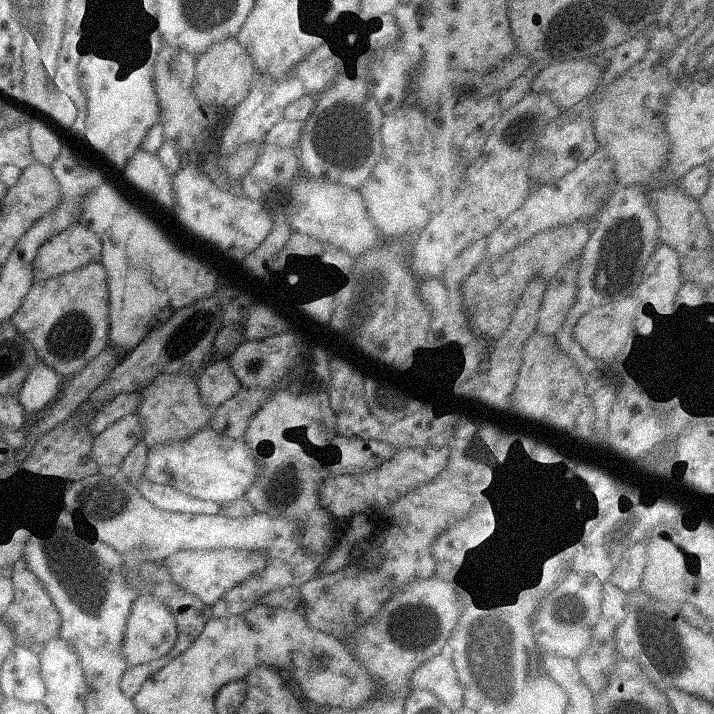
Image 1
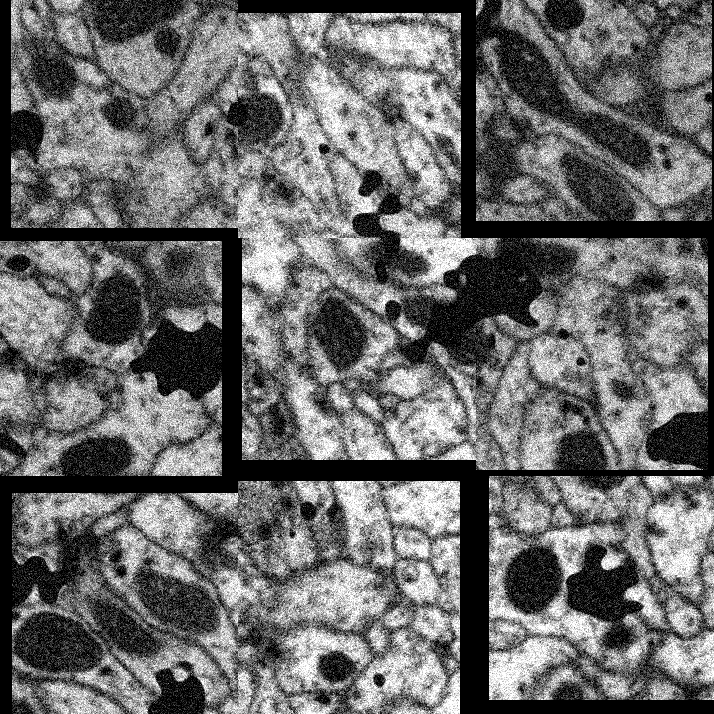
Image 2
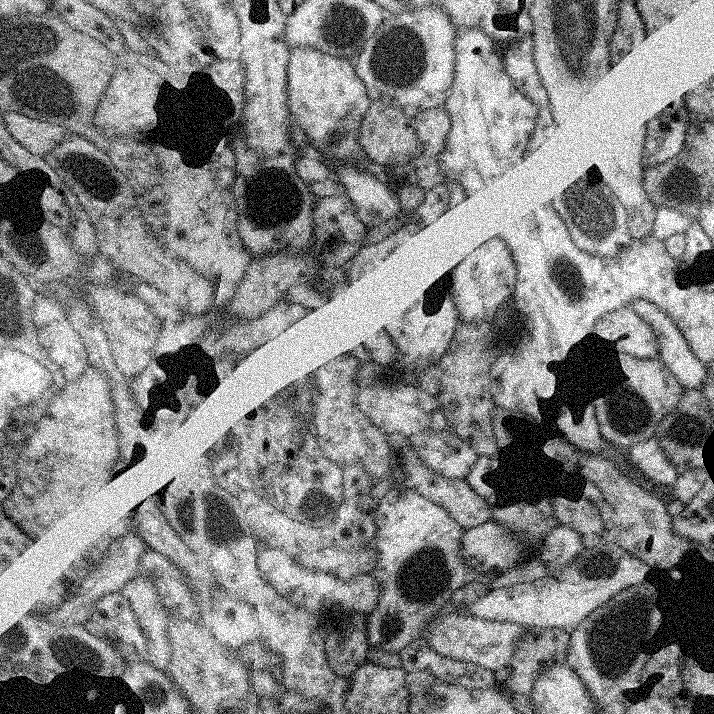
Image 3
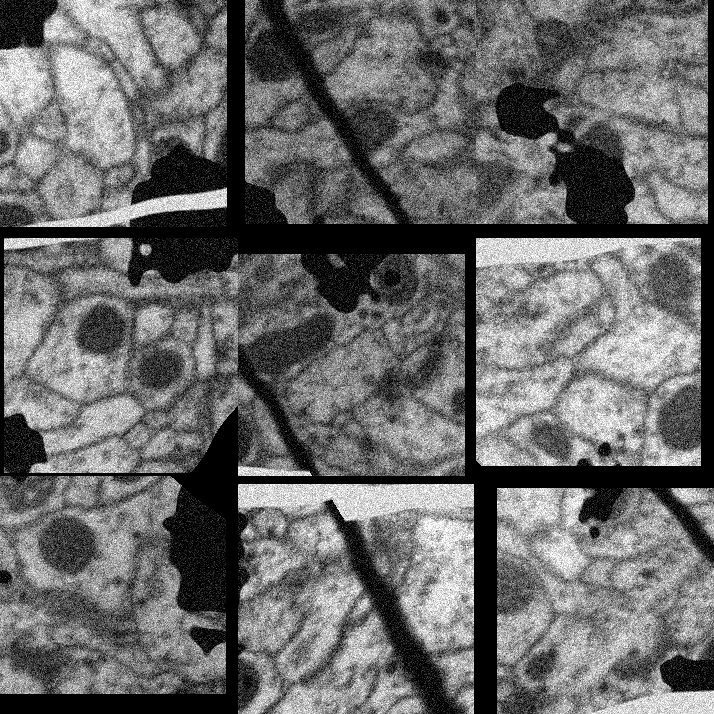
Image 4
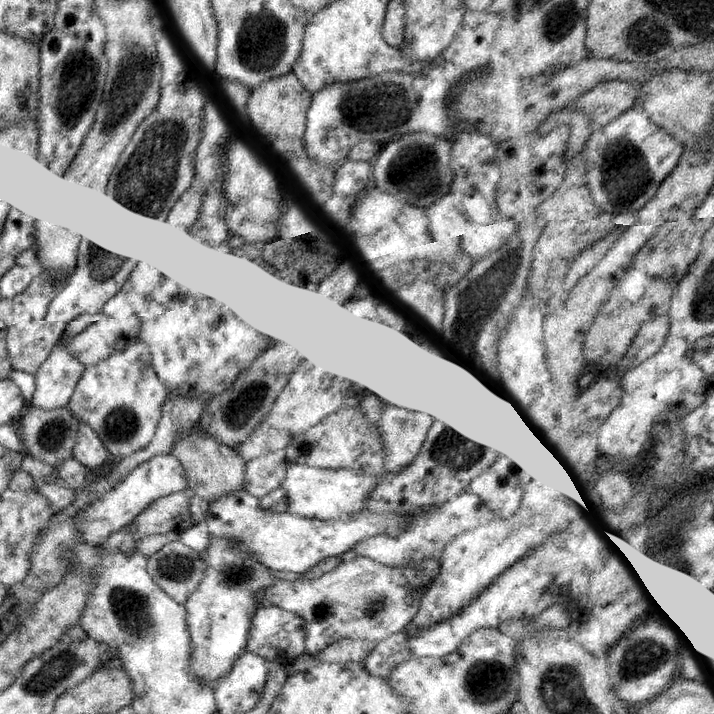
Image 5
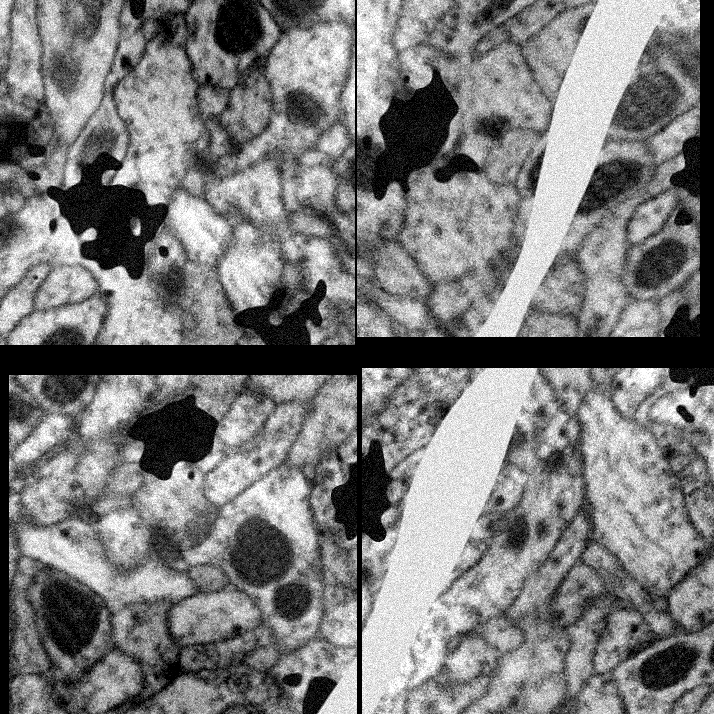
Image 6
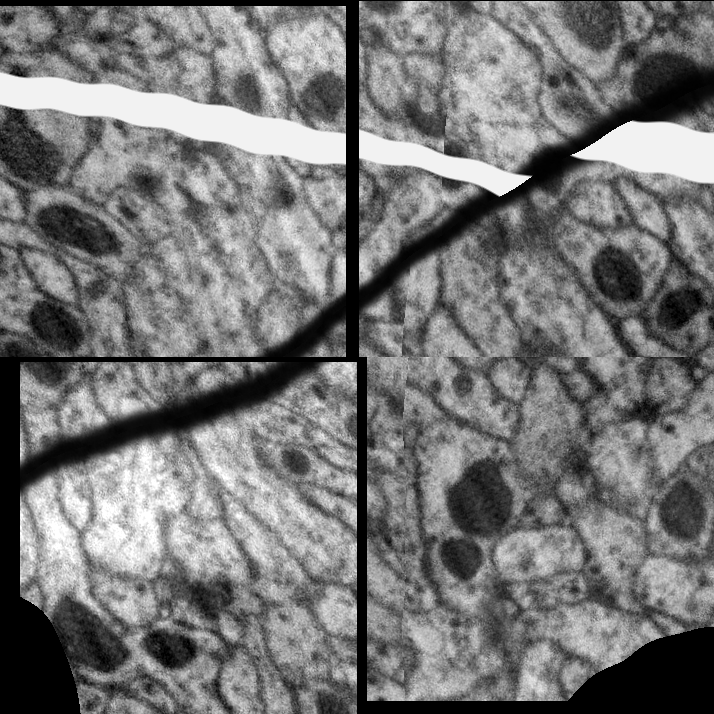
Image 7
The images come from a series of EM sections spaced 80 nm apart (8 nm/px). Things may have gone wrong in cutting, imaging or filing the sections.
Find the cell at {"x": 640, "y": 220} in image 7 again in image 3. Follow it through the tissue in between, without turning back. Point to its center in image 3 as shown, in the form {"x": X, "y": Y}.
{"x": 675, "y": 353}

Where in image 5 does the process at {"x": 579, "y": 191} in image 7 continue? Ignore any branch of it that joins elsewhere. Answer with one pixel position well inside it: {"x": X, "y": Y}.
{"x": 115, "y": 330}

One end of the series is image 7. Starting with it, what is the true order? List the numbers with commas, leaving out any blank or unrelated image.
7, 6, 3, 1, 4, 5, 2

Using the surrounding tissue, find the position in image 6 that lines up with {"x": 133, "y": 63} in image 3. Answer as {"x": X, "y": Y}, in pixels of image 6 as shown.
{"x": 505, "y": 51}

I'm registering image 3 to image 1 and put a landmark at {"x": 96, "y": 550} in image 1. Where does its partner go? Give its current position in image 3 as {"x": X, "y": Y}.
{"x": 607, "y": 614}

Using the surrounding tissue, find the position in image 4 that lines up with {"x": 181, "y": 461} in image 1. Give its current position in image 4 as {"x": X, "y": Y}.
{"x": 101, "y": 129}

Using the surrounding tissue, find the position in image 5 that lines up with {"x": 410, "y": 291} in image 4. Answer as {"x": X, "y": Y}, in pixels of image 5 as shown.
{"x": 440, "y": 454}

